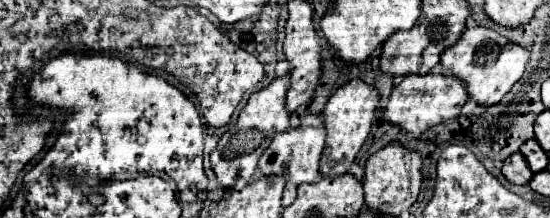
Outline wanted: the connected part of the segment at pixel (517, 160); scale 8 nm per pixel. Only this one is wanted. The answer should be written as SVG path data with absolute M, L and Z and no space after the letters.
M520 152L512 154L512 156L504 162L504 166L502 166L502 174L506 176L508 182L512 182L512 184L520 184L520 186L528 184L528 182L532 180L532 176L534 176L534 174L530 172L530 166L526 164L526 160L524 160L524 156L522 156Z

